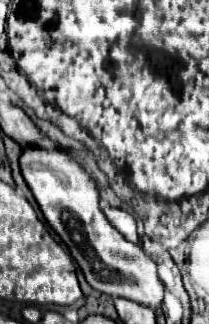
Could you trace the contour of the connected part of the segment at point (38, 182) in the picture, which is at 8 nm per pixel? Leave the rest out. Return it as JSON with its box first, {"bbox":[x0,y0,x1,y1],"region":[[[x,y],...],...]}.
{"bbox":[19,143,163,307],"region":[[[41,143],[23,145],[19,167],[47,223],[69,247],[73,259],[79,263],[93,289],[111,297],[125,297],[149,307],[161,307],[163,287],[155,263],[145,257],[141,245],[129,243],[107,221],[99,207],[99,189],[95,179],[71,157],[69,151],[61,147],[45,147]]]}

